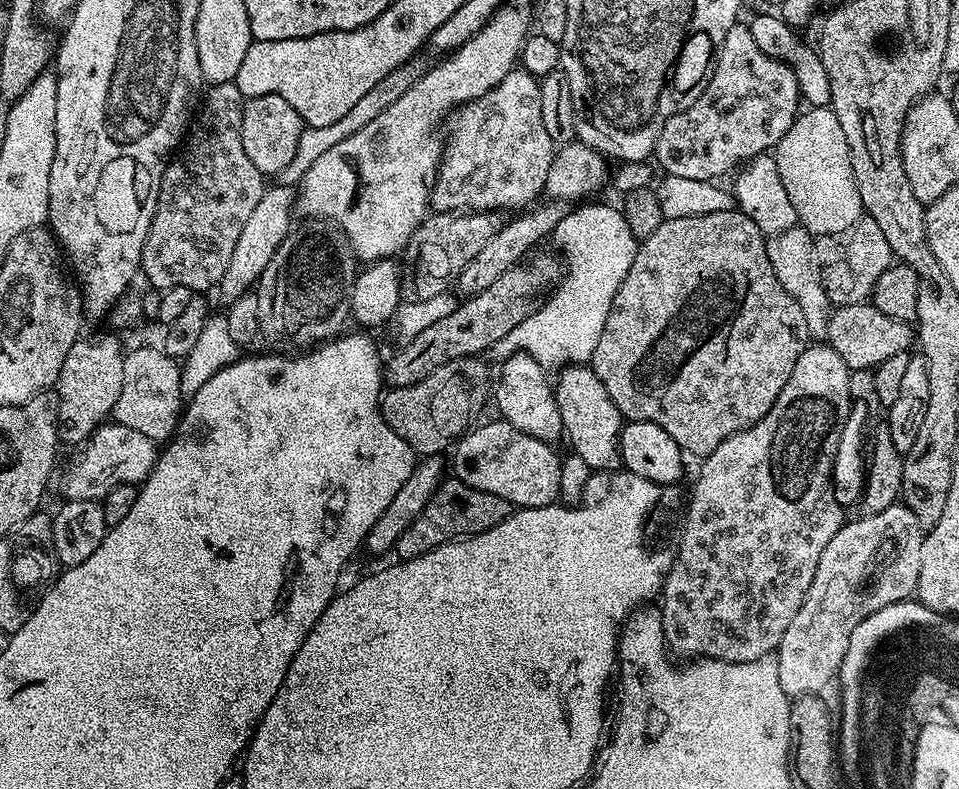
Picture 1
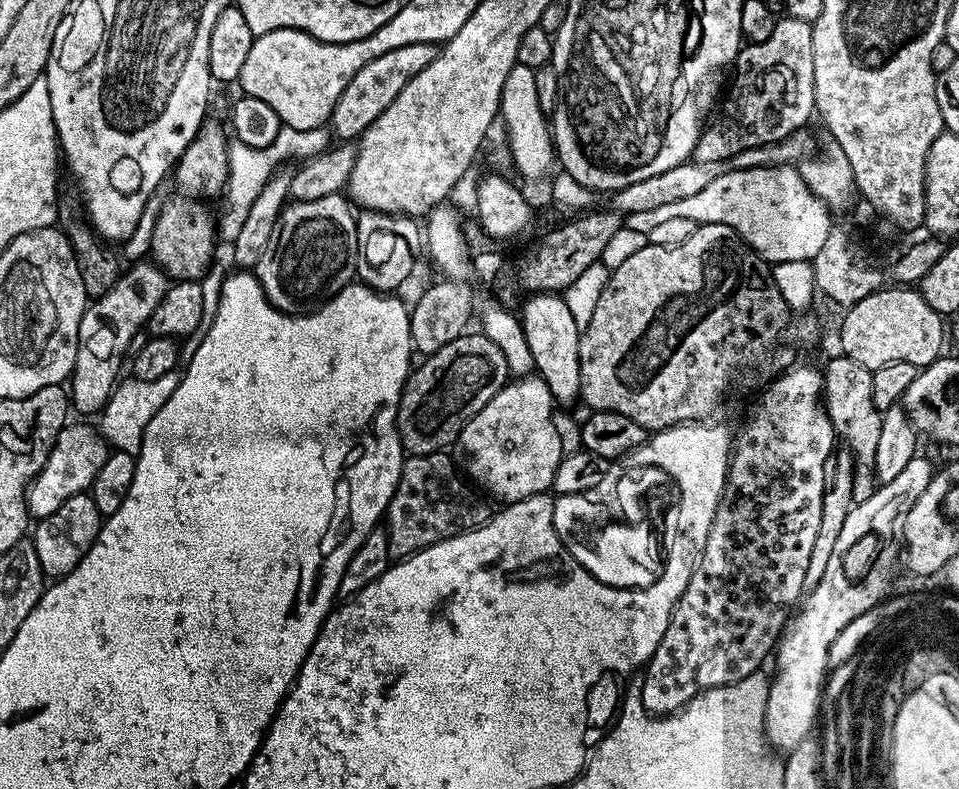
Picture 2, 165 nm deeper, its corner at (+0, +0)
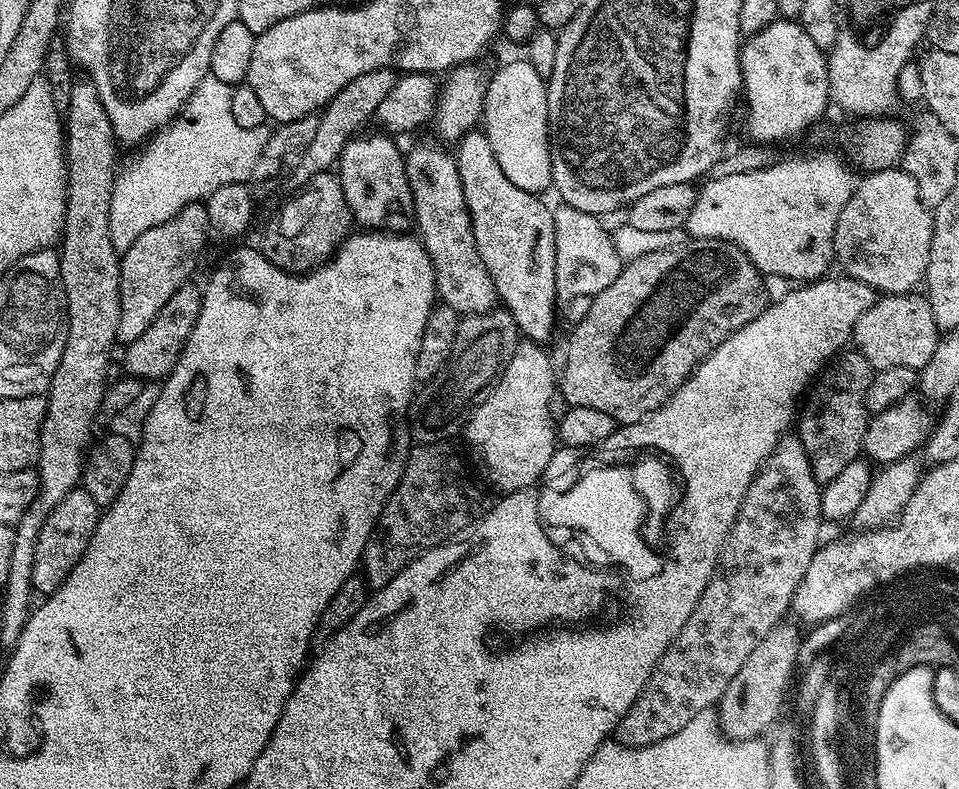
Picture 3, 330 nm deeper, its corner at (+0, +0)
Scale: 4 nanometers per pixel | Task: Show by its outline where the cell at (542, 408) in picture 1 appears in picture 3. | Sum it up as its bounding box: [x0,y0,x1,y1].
[404,140,497,318]

